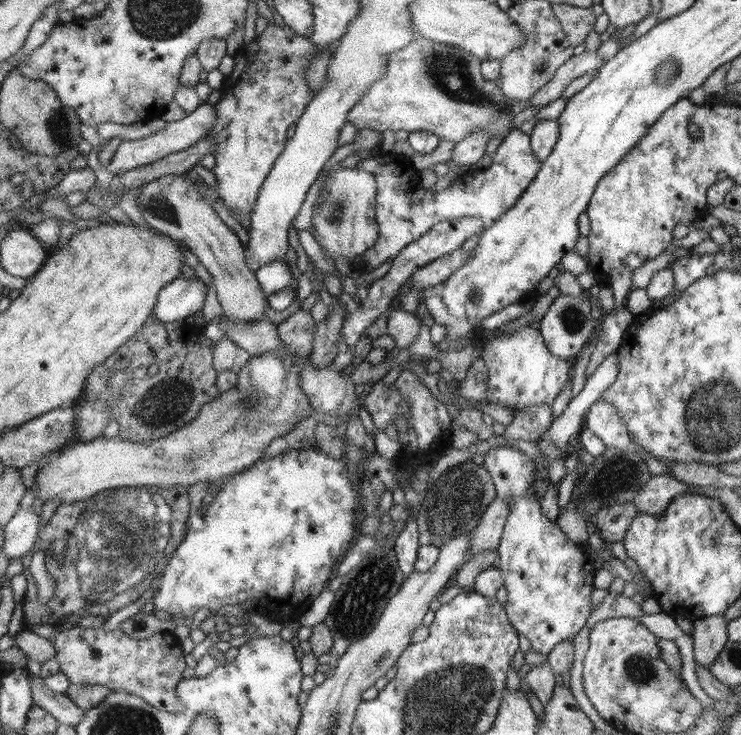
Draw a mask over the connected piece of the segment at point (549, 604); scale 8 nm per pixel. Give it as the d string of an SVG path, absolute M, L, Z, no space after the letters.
M499 444L484 454L483 467L490 473L498 498L509 504L509 513L503 533L497 546L500 558L500 573L503 585L507 590L505 611L511 625L518 634L524 634L531 642L532 650L540 654L548 654L558 642L573 640L580 629L587 624L587 618L594 614L591 608L591 592L595 573L595 554L588 544L570 541L560 530L556 521L548 519L540 509L542 496L537 496L533 480L535 479L535 461L516 446Z

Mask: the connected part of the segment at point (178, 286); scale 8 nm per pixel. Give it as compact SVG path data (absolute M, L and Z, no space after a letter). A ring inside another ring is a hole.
M179 276L160 290L158 302L151 316L156 317L162 323L191 319L196 312L204 310L207 293L208 288L200 278L193 280Z

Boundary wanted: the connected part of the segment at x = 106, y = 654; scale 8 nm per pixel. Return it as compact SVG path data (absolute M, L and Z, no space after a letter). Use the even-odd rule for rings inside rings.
M72 627L59 632L53 640L56 654L53 657L60 670L75 685L107 686L111 691L127 692L145 700L151 707L179 713L185 709L177 697L177 684L188 675L184 656L187 652L179 640L170 633L170 628L155 632L146 640L130 638L121 628Z

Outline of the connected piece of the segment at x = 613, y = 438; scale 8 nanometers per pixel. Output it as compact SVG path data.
M600 397L585 415L584 427L593 431L607 447L624 452L632 448L626 424L616 414L615 408L604 397Z

